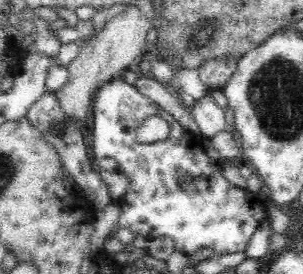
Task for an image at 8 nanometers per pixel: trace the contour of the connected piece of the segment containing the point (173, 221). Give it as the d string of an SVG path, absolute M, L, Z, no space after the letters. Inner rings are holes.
M122 75L111 77L107 83L103 83L94 92L91 103L93 113L93 153L96 162L102 159L113 159L117 162L118 172L125 175L128 187L123 197L123 203L119 205L121 215L117 228L129 228L133 233L141 235L147 240L154 240L167 236L174 242L175 249L186 256L194 255L203 248L208 248L215 254L224 255L244 251L247 241L253 232L266 218L266 206L268 201L262 200L259 195L250 193L245 188L231 185L222 175L220 165L213 159L209 159L203 153L204 138L200 135L192 135L189 131L173 119L169 113L157 106L151 99L145 97L137 88L126 82ZM159 115L170 126L169 136L161 142L143 144L137 142L137 129L141 127L143 120ZM180 176L191 177L193 183L182 189L179 184Z

